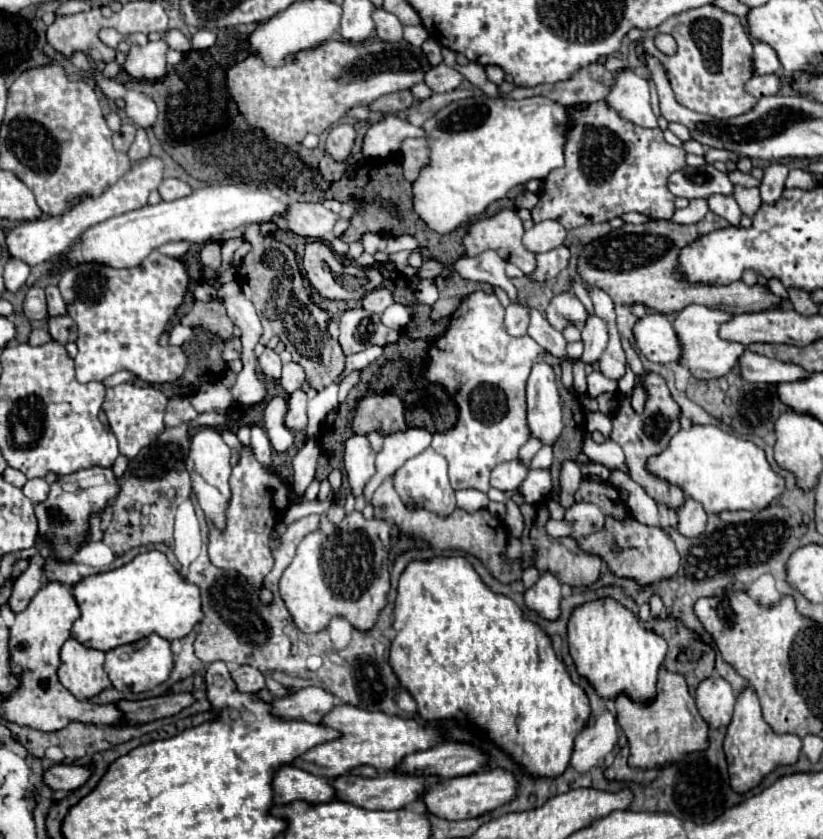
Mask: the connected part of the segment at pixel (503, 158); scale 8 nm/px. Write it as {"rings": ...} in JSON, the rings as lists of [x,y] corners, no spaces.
{"rings":[[[478,95],[450,103],[422,127],[430,145],[430,165],[414,181],[414,211],[432,231],[450,233],[474,215],[484,213],[492,201],[502,199],[514,185],[524,185],[530,179],[546,179],[550,171],[564,167],[564,145],[572,129],[572,115],[568,107],[542,95],[520,101]]]}

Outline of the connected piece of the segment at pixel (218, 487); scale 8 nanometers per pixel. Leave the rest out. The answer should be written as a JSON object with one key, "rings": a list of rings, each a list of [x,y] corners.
{"rings":[[[208,427],[208,429],[198,429],[192,435],[192,443],[190,443],[190,453],[186,459],[186,469],[192,477],[192,489],[198,495],[198,503],[204,509],[206,517],[218,527],[224,529],[226,523],[226,507],[228,507],[228,499],[230,499],[230,487],[228,487],[228,477],[232,471],[230,465],[230,447],[222,441],[220,431]]]}

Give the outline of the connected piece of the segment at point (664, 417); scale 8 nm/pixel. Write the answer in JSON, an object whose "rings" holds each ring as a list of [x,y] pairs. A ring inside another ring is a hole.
{"rings":[[[646,373],[646,375],[636,375],[636,385],[640,385],[646,389],[648,399],[644,405],[644,413],[636,413],[630,405],[630,397],[618,397],[618,409],[612,415],[612,433],[610,439],[616,441],[624,455],[626,455],[626,463],[630,469],[630,477],[654,499],[660,501],[668,507],[680,507],[684,501],[684,493],[680,491],[680,487],[670,485],[668,481],[652,475],[648,471],[648,459],[652,455],[660,455],[660,451],[664,451],[664,447],[668,447],[670,439],[680,431],[680,407],[678,403],[672,399],[666,381],[658,375],[658,373]]]}

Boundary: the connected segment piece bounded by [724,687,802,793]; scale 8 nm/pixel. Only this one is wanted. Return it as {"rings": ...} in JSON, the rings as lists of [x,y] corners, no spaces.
{"rings":[[[746,687],[738,695],[732,721],[726,731],[724,739],[724,753],[728,761],[728,773],[730,773],[730,785],[738,793],[746,793],[752,787],[756,787],[764,775],[768,775],[776,765],[792,765],[798,761],[802,749],[802,741],[798,735],[792,733],[776,733],[760,713],[760,703],[756,693]]]}

